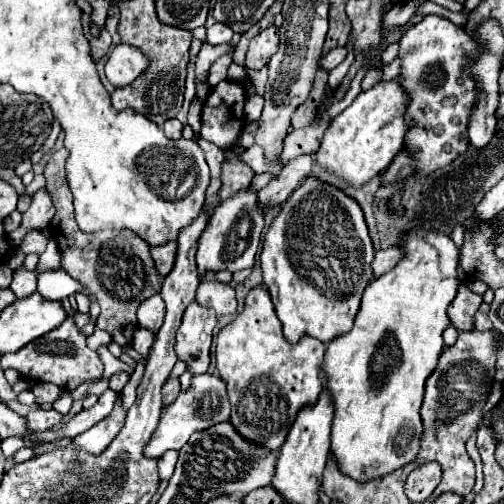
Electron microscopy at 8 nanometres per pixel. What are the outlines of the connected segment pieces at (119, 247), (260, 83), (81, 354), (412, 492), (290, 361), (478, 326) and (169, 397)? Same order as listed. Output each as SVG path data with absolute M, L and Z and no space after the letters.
M62 147L54 151L44 169L44 177L48 181L46 189L56 207L56 215L52 217L48 231L58 243L64 271L76 281L84 283L84 287L90 289L98 299L100 317L96 321L96 327L108 331L118 345L122 347L132 345L132 335L136 329L136 309L140 301L156 295L156 285L162 285L164 277L154 267L154 259L150 257L148 243L144 243L132 231L108 229L100 233L84 233L78 229L74 219L72 193L68 191L68 183L66 183L66 171L64 171L66 157L68 157L68 149Z
M265 66L259 71L250 71L250 69L244 67L244 71L246 71L248 79L252 81L252 85L256 87L256 93L258 93L258 95L264 95L264 87L266 87L268 80L268 67Z
M66 319L50 335L54 337L54 341L40 337L40 339L34 339L32 343L28 343L26 347L22 347L16 353L4 355L2 357L2 369L12 367L12 369L20 371L22 377L28 379L28 381L48 381L48 383L58 385L60 389L66 389L66 391L74 391L82 383L96 381L96 379L102 377L102 361L100 361L98 353L88 349L86 337L78 331L78 327L74 325L72 319Z
M424 463L408 475L406 495L410 501L424 501L432 495L432 487L441 481L442 468L438 463Z
M256 287L248 293L244 311L226 325L216 337L216 371L228 387L228 399L232 405L230 423L252 443L264 443L270 451L278 451L302 407L310 407L318 401L322 391L320 363L324 357L324 343L314 337L302 337L296 345L290 345L282 335L282 323L276 317L270 295L264 287Z
M482 303L480 307L478 307L478 311L476 311L476 315L474 315L474 331L492 331L492 333L496 333L494 331L494 327L492 327L492 323L490 323L490 319L488 319L488 303Z
M170 375L168 381L166 381L166 385L162 387L162 399L164 399L164 403L172 403L178 393L180 393L180 381L178 381L178 377Z

